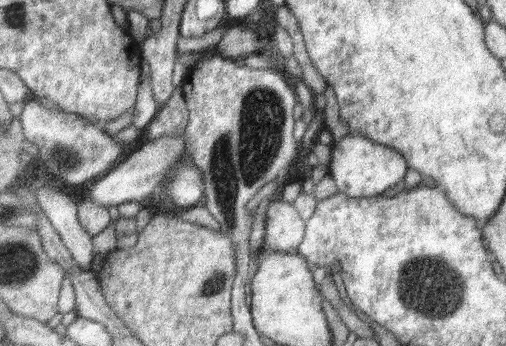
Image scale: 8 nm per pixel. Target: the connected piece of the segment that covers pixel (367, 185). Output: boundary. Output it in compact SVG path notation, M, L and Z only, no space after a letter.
M354 132L332 143L332 158L329 164L332 176L338 181L339 190L352 198L368 198L384 194L388 188L400 184L410 172L410 163L396 148L374 142L374 139L356 135Z

